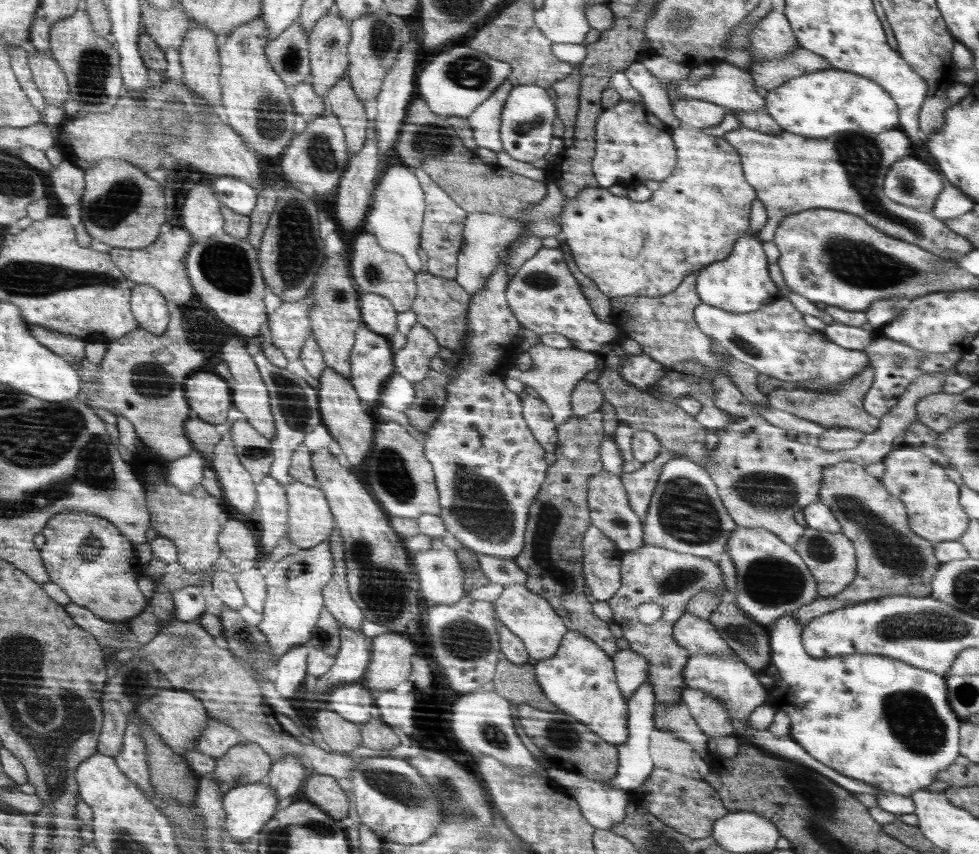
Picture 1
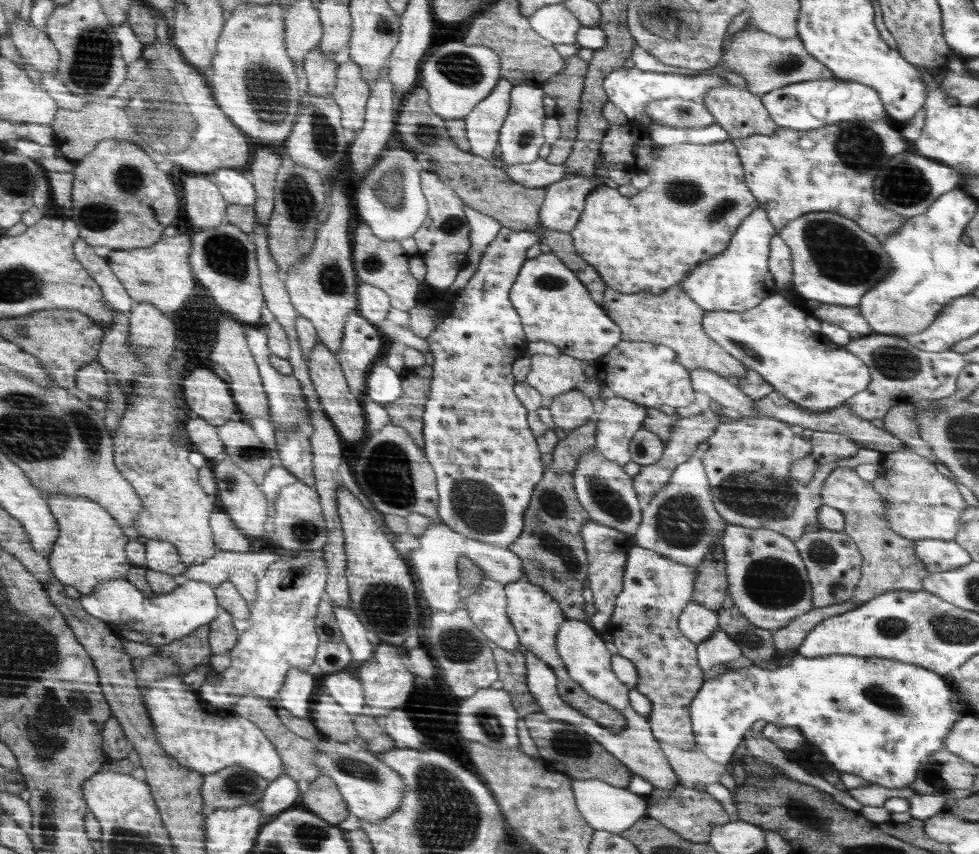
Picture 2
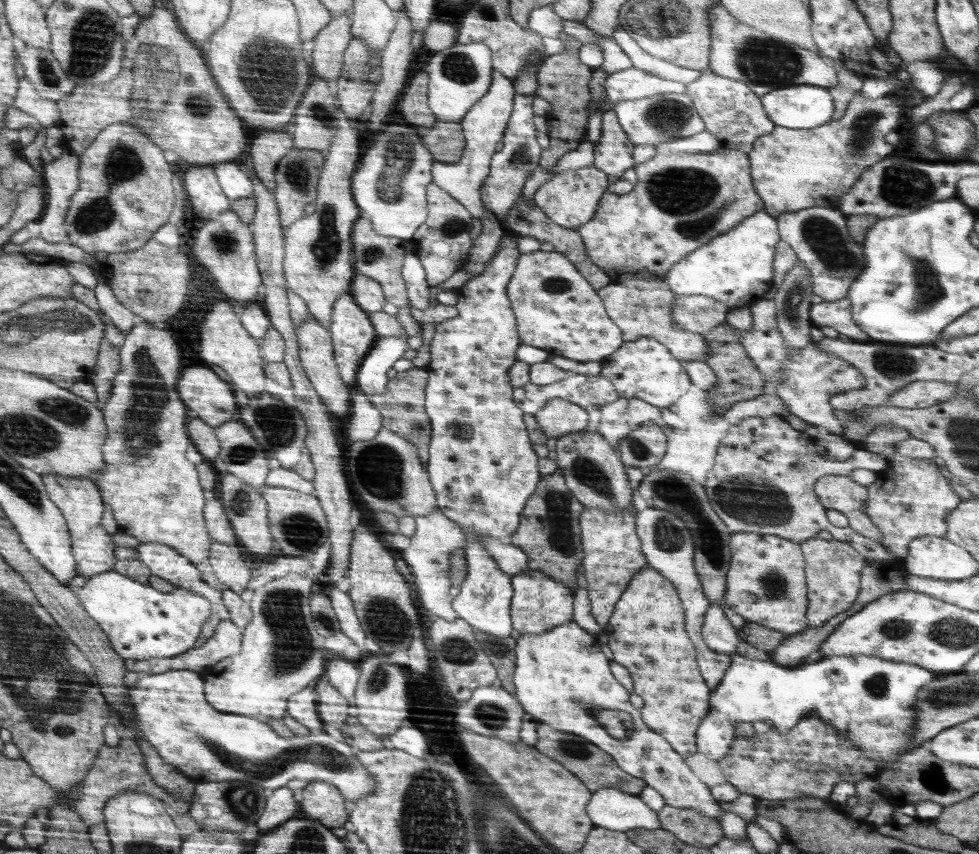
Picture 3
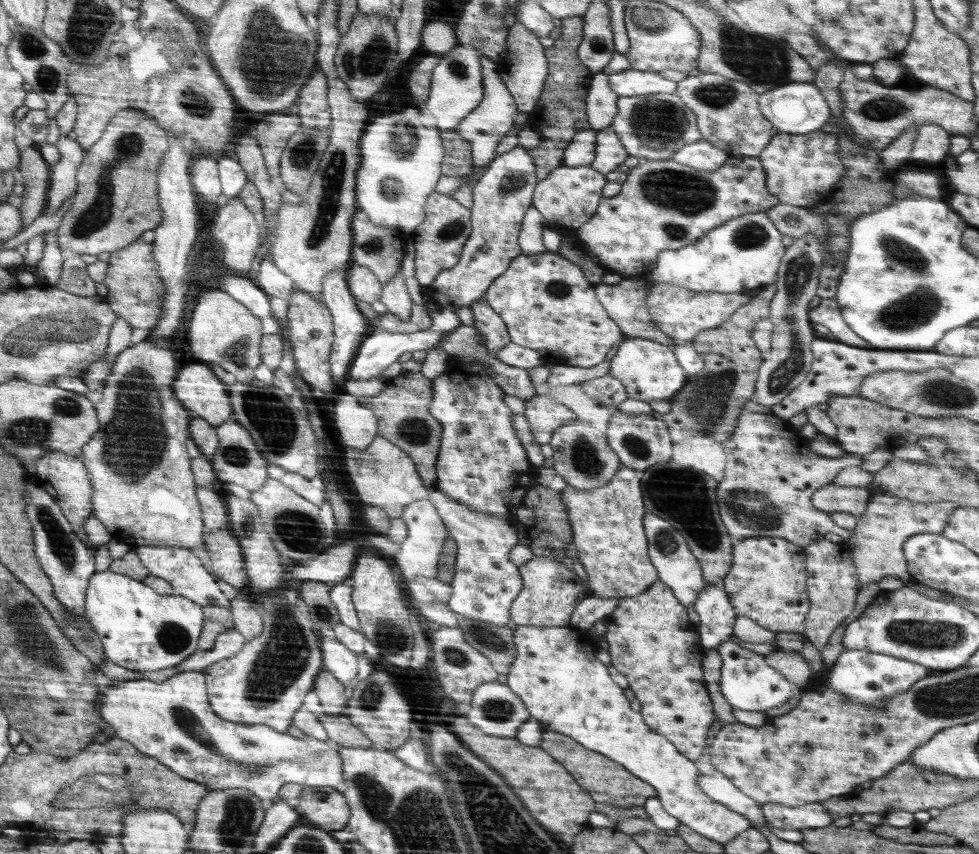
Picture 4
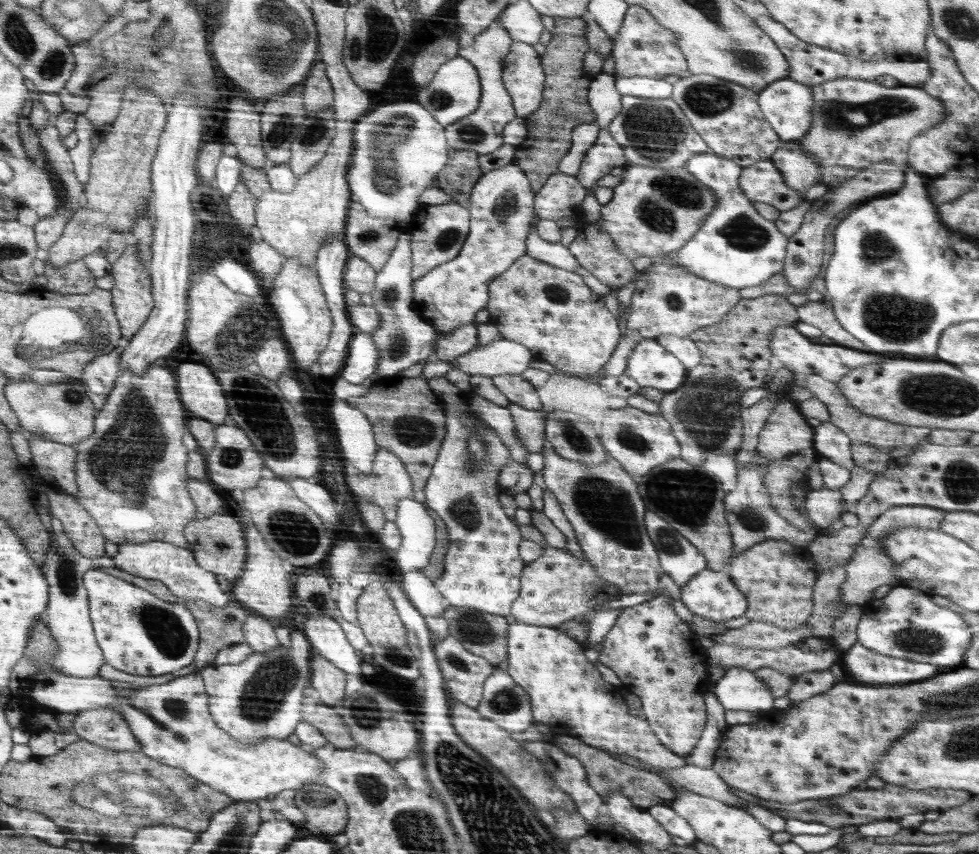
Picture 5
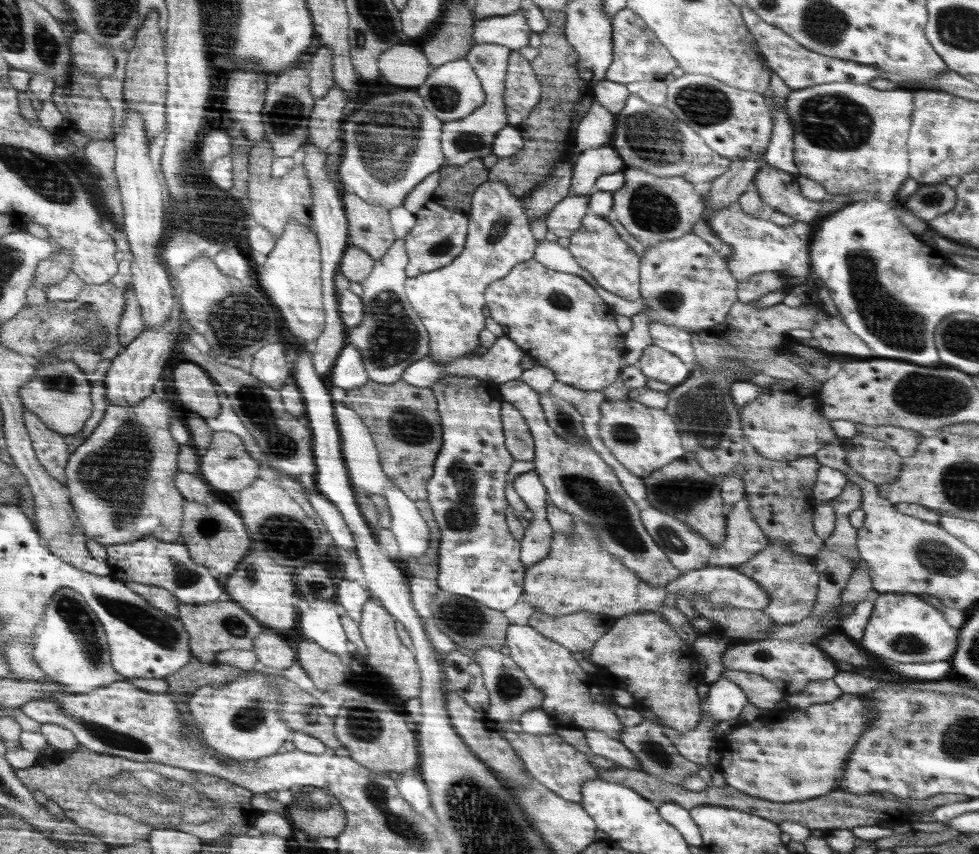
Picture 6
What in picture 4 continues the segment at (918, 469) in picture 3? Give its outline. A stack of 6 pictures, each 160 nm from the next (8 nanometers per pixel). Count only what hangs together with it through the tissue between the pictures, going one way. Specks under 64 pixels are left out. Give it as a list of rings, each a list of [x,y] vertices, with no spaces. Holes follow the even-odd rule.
[[[890,493],[872,495],[863,516],[858,518],[852,537],[848,540],[851,557],[859,578],[858,588],[879,582],[885,576],[898,576],[903,586],[911,581],[905,562],[903,546],[906,539],[921,533],[941,534],[956,504],[948,501],[921,503],[901,499]]]

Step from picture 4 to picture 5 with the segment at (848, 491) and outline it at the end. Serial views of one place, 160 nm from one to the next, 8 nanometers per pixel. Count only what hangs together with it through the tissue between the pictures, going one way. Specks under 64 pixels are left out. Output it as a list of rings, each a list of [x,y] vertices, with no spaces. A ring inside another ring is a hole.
[[[824,487],[807,494],[805,507],[809,519],[826,529],[843,513],[843,496],[839,490]]]

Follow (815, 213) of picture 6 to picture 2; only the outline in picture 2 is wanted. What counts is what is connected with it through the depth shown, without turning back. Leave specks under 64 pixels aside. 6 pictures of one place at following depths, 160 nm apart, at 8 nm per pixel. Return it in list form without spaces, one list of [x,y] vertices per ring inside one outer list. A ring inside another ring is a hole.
[[[730,139],[712,144],[664,145],[650,166],[646,173],[652,183],[634,196],[627,197],[605,184],[590,192],[577,225],[569,232],[577,253],[598,271],[607,288],[619,293],[660,294],[678,285],[697,264],[724,252],[740,223],[759,208],[745,183],[737,148]]]

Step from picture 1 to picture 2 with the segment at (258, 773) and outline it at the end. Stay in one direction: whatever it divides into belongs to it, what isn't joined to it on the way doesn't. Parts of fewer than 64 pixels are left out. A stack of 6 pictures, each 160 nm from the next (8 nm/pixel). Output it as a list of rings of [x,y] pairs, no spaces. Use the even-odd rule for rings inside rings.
[[[234,765],[219,770],[217,773],[206,774],[202,794],[207,813],[216,809],[233,809],[242,804],[256,804],[265,794],[269,782],[259,774],[248,772],[244,767]]]

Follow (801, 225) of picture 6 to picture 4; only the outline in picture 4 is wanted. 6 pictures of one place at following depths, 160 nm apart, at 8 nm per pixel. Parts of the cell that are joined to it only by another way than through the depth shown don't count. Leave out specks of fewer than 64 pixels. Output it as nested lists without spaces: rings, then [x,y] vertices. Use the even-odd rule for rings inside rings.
[[[704,139],[679,148],[672,156],[676,162],[707,171],[721,167],[728,157],[729,154],[725,150],[720,150]],[[765,212],[737,216],[690,246],[662,252],[657,268],[646,278],[649,282],[667,282],[694,292],[738,292],[746,295],[751,290],[760,290],[775,282],[781,258],[787,249],[782,240],[783,235]]]

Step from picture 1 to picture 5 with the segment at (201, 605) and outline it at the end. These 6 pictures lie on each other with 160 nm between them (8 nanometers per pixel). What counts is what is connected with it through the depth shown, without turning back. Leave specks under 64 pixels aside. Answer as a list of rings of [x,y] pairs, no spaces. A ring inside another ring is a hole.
[[[90,569],[83,576],[83,583],[88,590],[93,629],[108,666],[136,676],[160,676],[185,671],[188,665],[193,664],[197,644],[200,642],[200,631],[193,612],[183,601],[166,602],[149,590],[107,574],[101,569]]]

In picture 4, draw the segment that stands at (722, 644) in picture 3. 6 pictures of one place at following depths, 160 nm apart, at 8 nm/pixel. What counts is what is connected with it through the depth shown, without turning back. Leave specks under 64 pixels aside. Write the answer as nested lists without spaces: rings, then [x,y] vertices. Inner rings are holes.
[[[721,584],[705,585],[694,608],[700,620],[695,629],[704,649],[716,649],[733,635],[738,614]]]

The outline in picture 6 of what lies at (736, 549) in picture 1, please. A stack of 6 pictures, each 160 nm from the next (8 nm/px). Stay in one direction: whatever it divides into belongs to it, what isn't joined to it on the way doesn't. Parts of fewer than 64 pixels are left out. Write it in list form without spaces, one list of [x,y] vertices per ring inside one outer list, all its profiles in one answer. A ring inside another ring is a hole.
[[[768,545],[748,562],[737,565],[735,569],[757,582],[767,592],[769,601],[763,608],[763,613],[778,625],[797,623],[811,614],[819,589],[819,574],[815,569],[813,558]],[[822,680],[810,682],[802,691],[792,695],[784,695],[784,699],[788,702],[790,707],[796,706],[800,709],[807,709],[809,706],[815,704],[832,702],[842,693],[842,690],[833,680]]]

